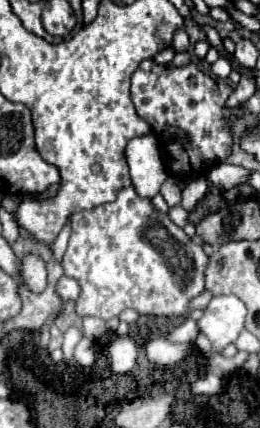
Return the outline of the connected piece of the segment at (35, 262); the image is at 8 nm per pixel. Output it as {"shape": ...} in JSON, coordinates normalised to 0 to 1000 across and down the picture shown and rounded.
{"shape":[[[96,593],[73,621],[73,650],[119,682],[165,682],[181,668],[181,631],[165,603],[135,593]]]}

